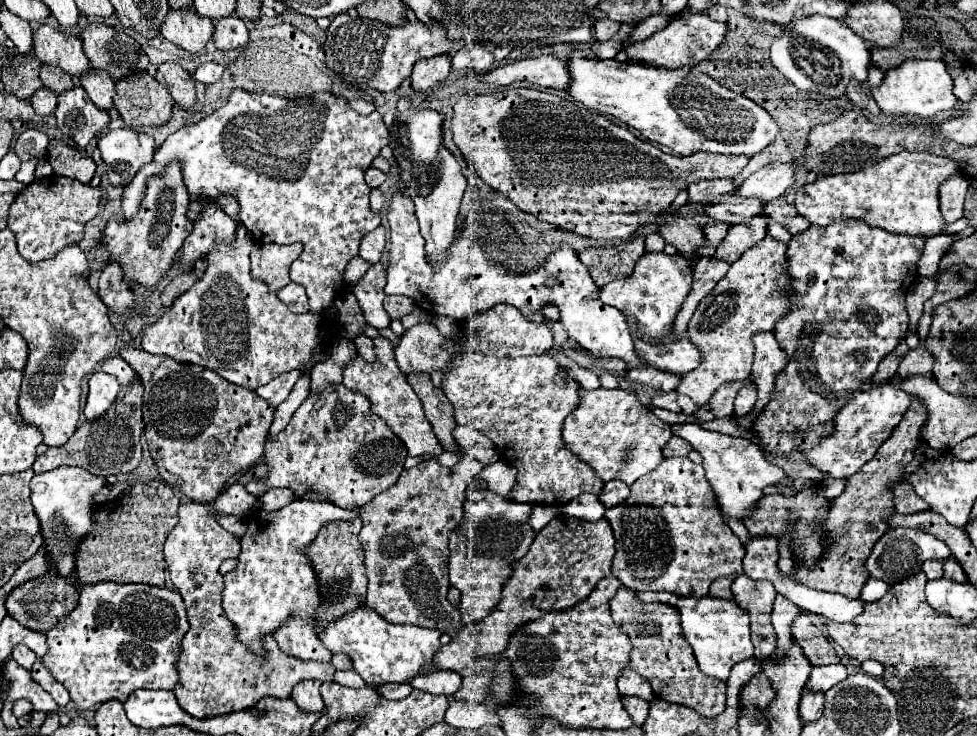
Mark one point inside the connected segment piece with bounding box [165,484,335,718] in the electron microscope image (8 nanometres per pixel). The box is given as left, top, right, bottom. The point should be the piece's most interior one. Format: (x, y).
(217, 674)

